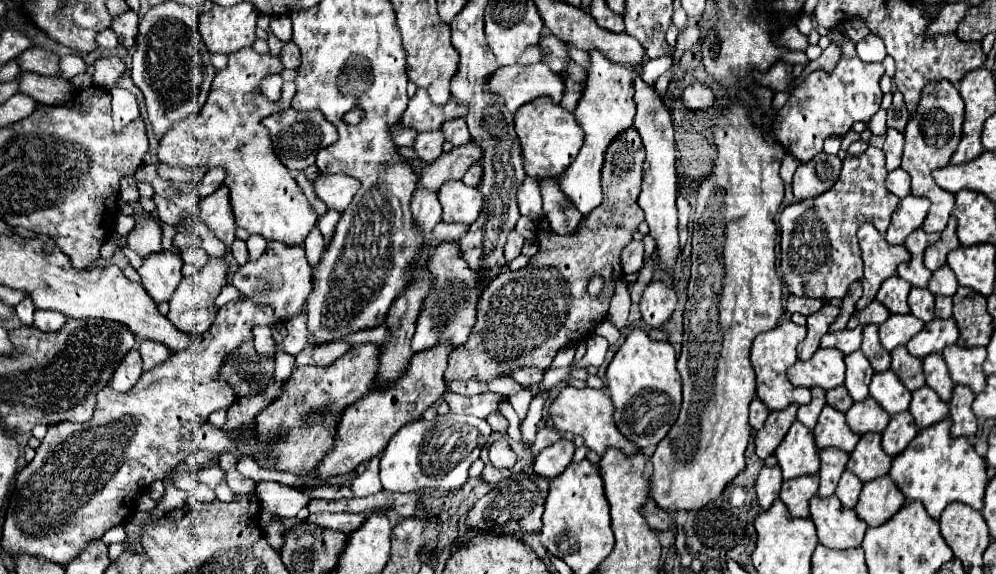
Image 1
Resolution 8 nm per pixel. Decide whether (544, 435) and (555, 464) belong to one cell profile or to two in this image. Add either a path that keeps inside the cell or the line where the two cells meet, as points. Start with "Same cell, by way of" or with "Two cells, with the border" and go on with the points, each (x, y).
Two cells, with the border (533, 456), (536, 456), (546, 447), (557, 443), (563, 438)

